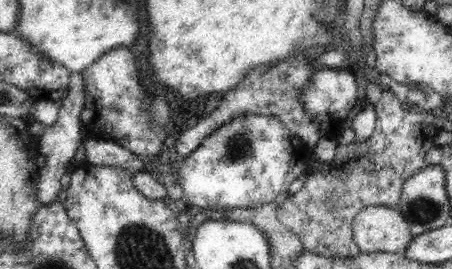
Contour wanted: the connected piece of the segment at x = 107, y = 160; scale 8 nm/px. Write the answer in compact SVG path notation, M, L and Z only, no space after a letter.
M91 138L84 147L86 161L94 166L116 167L130 169L132 172L143 172L145 159L138 157L132 151L118 144L105 140Z

